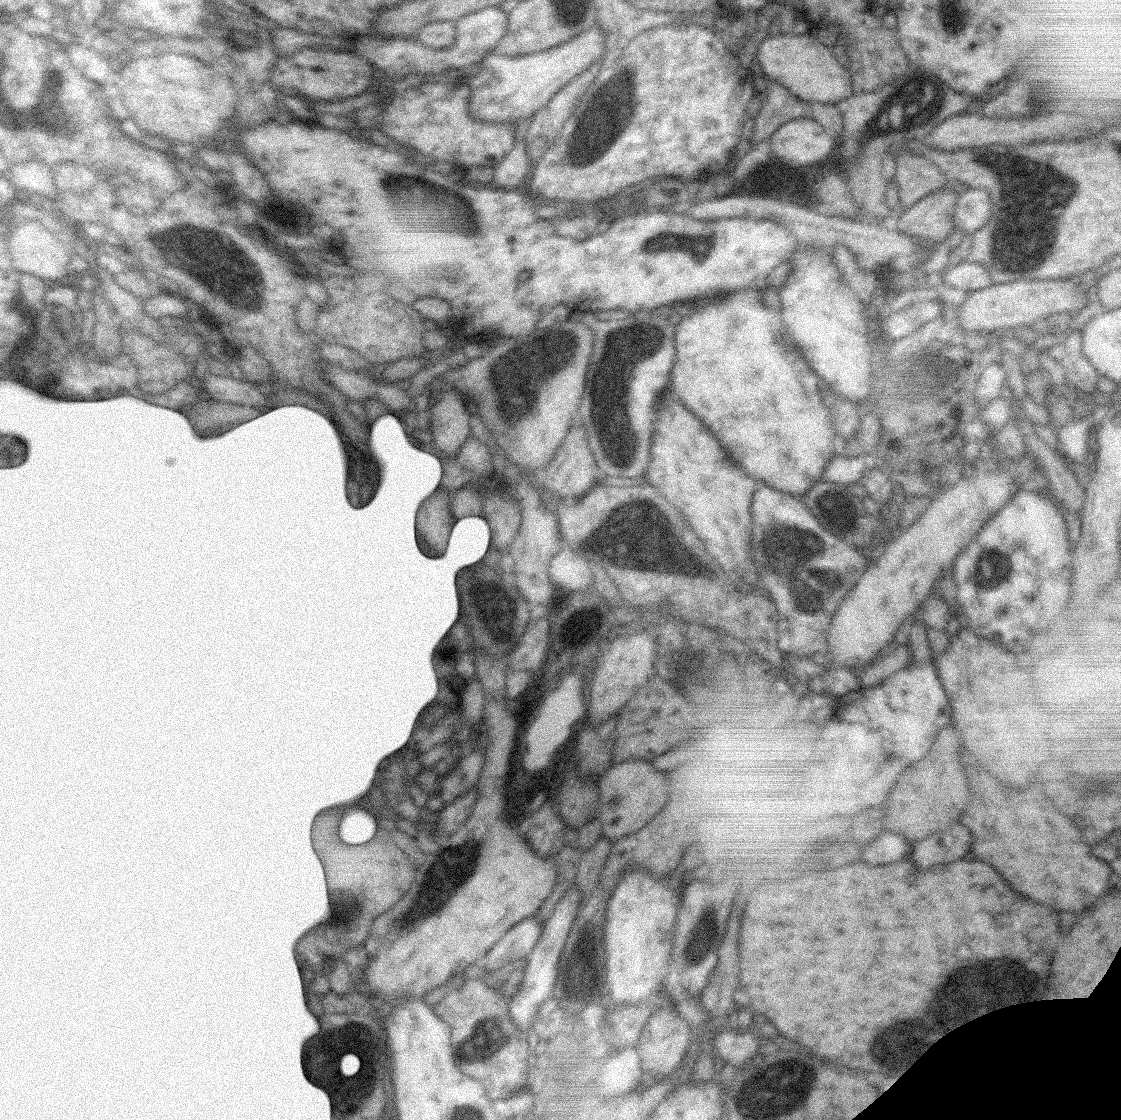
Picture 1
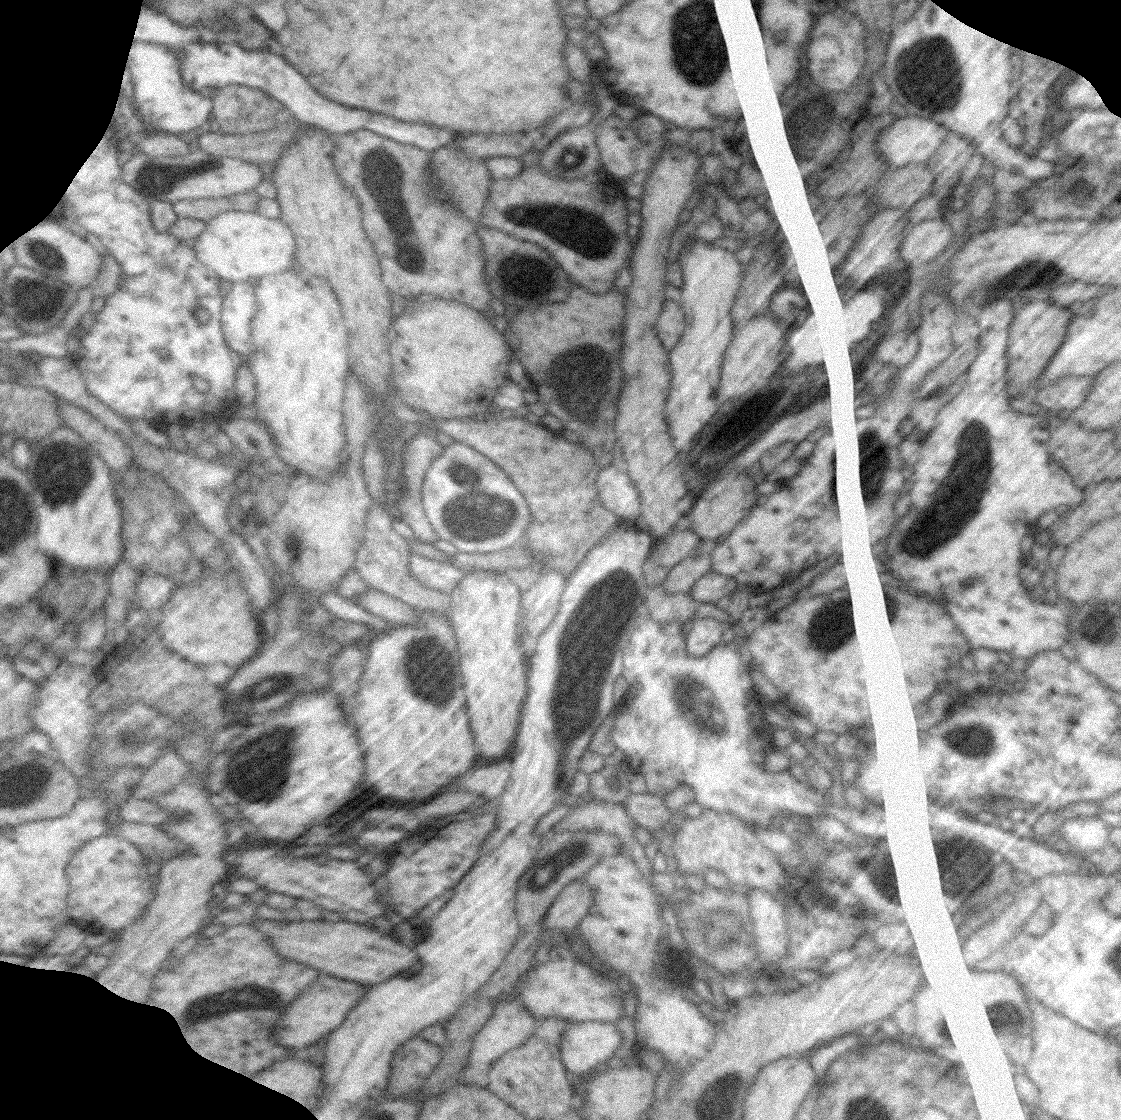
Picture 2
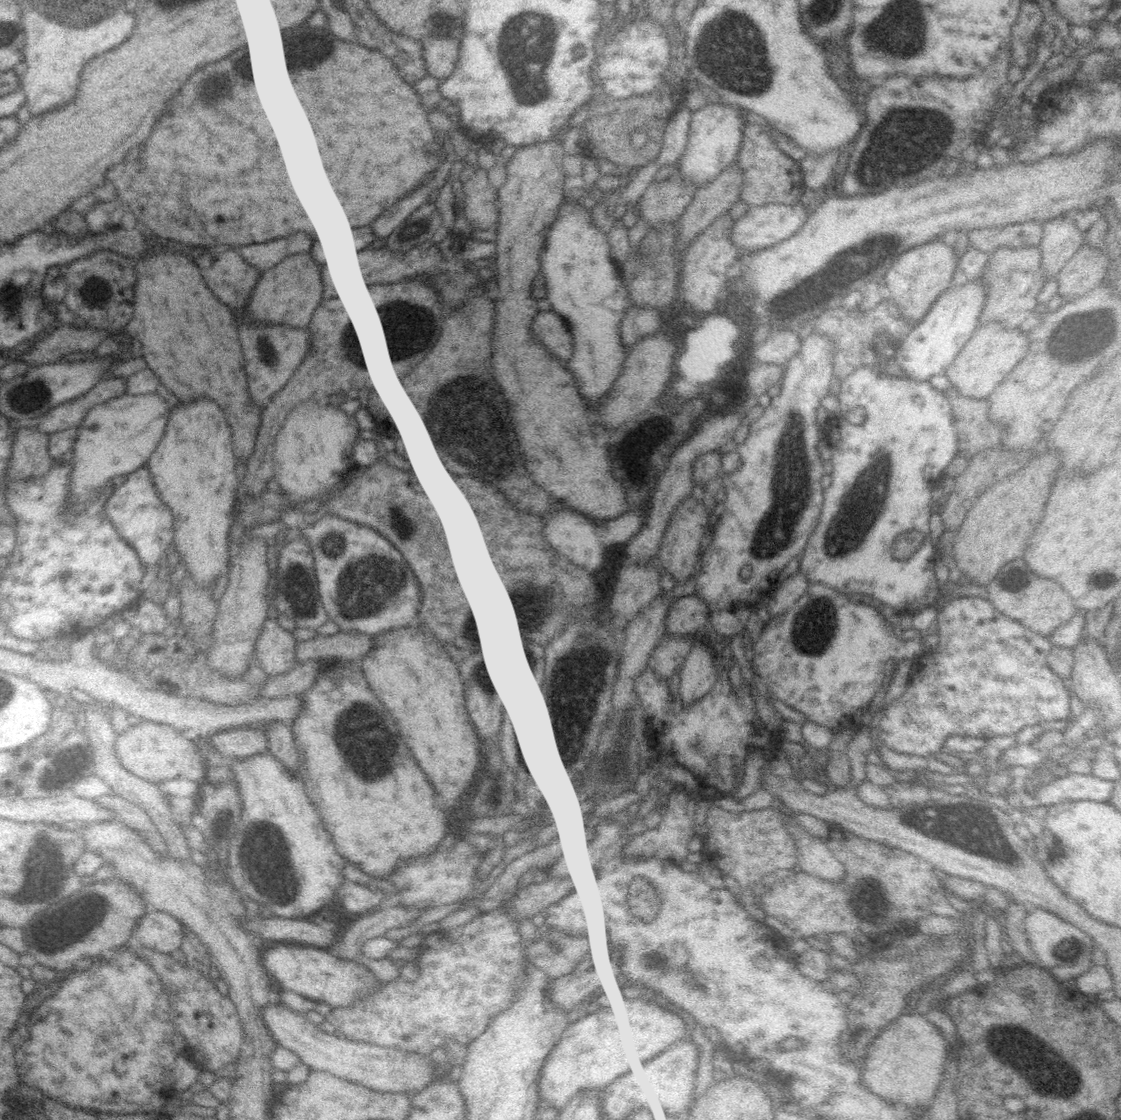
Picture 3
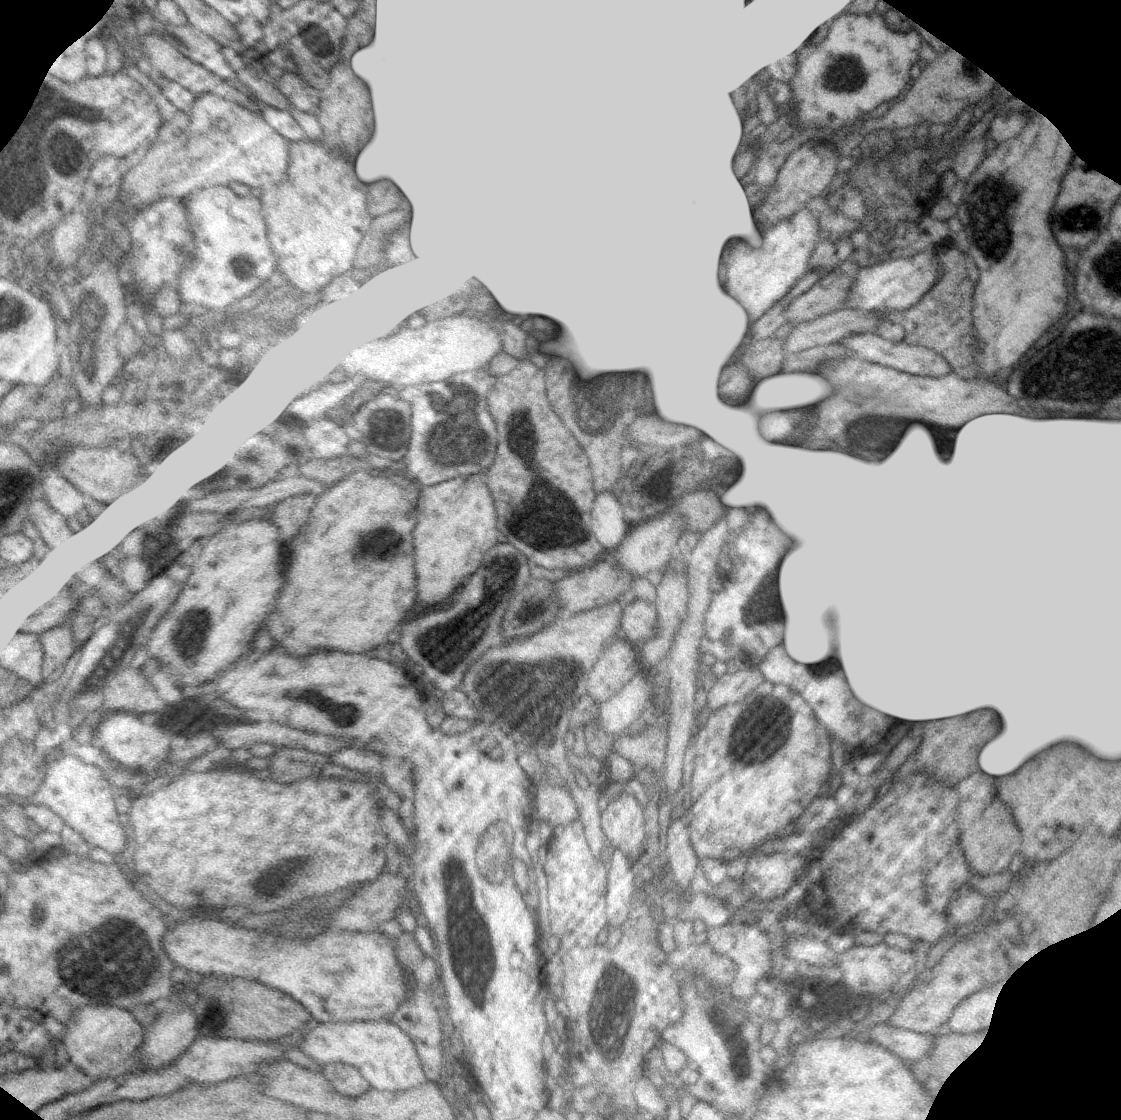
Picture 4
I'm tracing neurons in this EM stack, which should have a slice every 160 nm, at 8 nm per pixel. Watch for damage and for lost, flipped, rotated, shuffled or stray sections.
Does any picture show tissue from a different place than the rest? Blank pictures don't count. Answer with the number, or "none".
none

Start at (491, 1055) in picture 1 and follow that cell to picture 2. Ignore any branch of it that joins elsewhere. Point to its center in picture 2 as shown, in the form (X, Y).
(954, 154)

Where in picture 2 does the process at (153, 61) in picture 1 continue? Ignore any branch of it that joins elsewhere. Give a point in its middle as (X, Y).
(778, 1094)

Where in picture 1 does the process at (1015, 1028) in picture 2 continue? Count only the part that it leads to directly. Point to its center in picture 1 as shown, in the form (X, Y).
(36, 250)

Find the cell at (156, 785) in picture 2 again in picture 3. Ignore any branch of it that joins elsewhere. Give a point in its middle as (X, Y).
(144, 794)

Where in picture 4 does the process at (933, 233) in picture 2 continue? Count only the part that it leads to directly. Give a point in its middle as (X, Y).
(920, 361)

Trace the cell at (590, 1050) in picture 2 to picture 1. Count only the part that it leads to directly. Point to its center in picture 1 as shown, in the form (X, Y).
(479, 34)

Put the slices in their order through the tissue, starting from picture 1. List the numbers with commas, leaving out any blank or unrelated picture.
1, 4, 3, 2

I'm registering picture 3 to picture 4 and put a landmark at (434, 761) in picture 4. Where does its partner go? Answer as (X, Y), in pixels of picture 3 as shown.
(534, 894)

